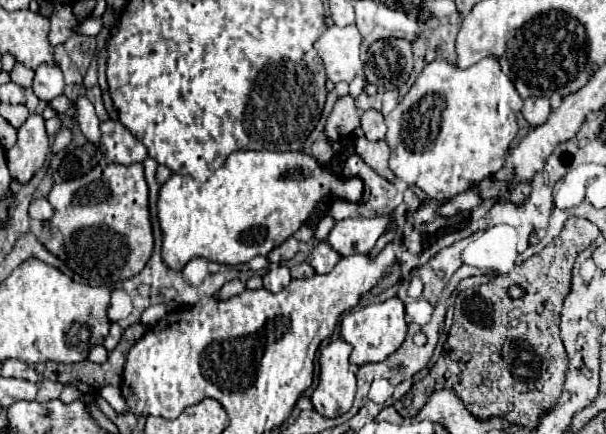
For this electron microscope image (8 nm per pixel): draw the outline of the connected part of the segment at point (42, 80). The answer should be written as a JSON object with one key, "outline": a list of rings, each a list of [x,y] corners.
{"outline":[[[41,63],[35,69],[35,81],[33,81],[33,91],[41,101],[51,101],[55,97],[59,97],[63,93],[63,73],[59,69],[59,65],[47,65]]]}

